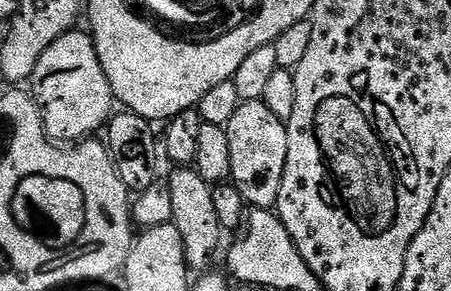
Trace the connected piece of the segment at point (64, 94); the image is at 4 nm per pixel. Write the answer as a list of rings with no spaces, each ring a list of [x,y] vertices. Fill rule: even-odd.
[[[77,30],[62,34],[38,58],[30,92],[40,107],[44,131],[56,142],[80,142],[103,129],[113,115],[112,87],[96,53],[91,35]],[[32,87],[32,88],[31,88]],[[68,140],[68,141],[60,141]]]

